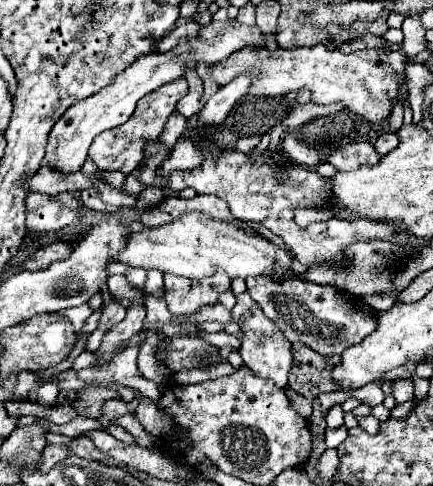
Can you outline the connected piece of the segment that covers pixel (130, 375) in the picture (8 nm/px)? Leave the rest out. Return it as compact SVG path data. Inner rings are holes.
M128 346L126 350L122 350L120 354L116 354L108 364L98 366L98 368L84 368L78 374L74 374L72 370L66 370L64 374L58 374L50 378L50 382L56 383L62 380L62 384L58 384L60 390L79 391L90 380L98 380L98 382L116 382L120 386L130 386L142 392L142 396L150 398L150 400L160 400L164 394L164 388L158 386L156 382L146 380L138 366L136 366L136 358L138 358L138 346Z

